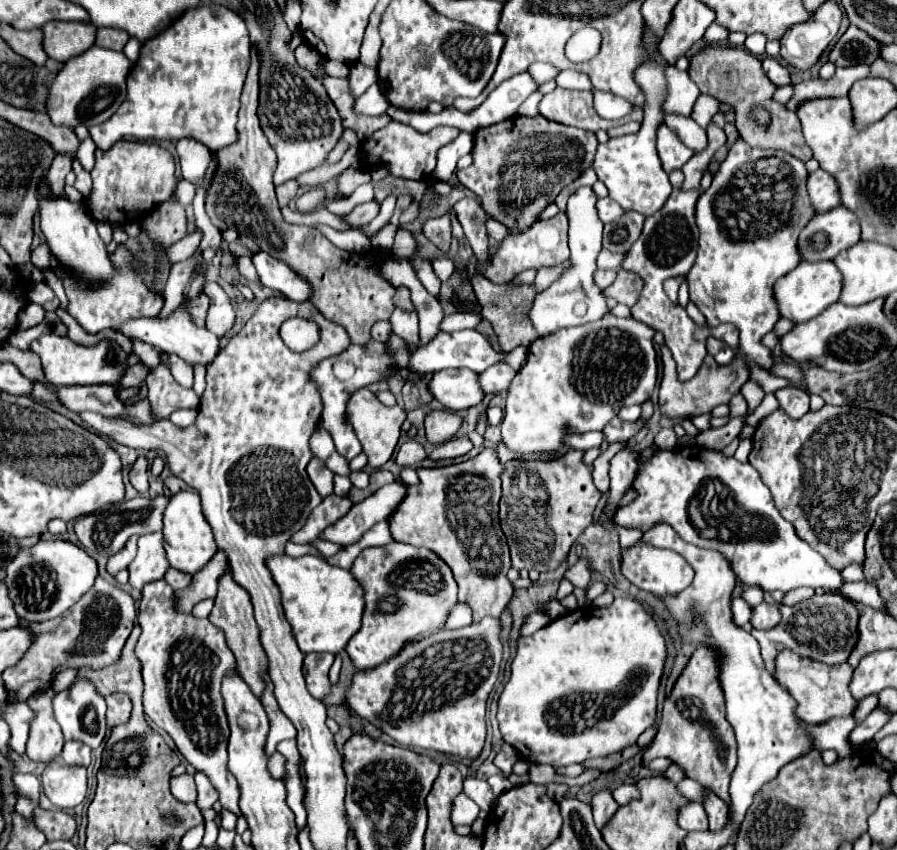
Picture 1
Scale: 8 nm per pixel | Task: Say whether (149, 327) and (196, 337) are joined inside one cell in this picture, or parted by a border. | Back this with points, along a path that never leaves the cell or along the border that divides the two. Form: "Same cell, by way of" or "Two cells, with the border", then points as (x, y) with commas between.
Same cell, by way of (172, 337)

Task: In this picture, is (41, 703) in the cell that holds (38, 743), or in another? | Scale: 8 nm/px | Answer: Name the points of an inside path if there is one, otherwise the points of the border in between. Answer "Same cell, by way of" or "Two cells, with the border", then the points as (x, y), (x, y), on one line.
Same cell, by way of (42, 722)

